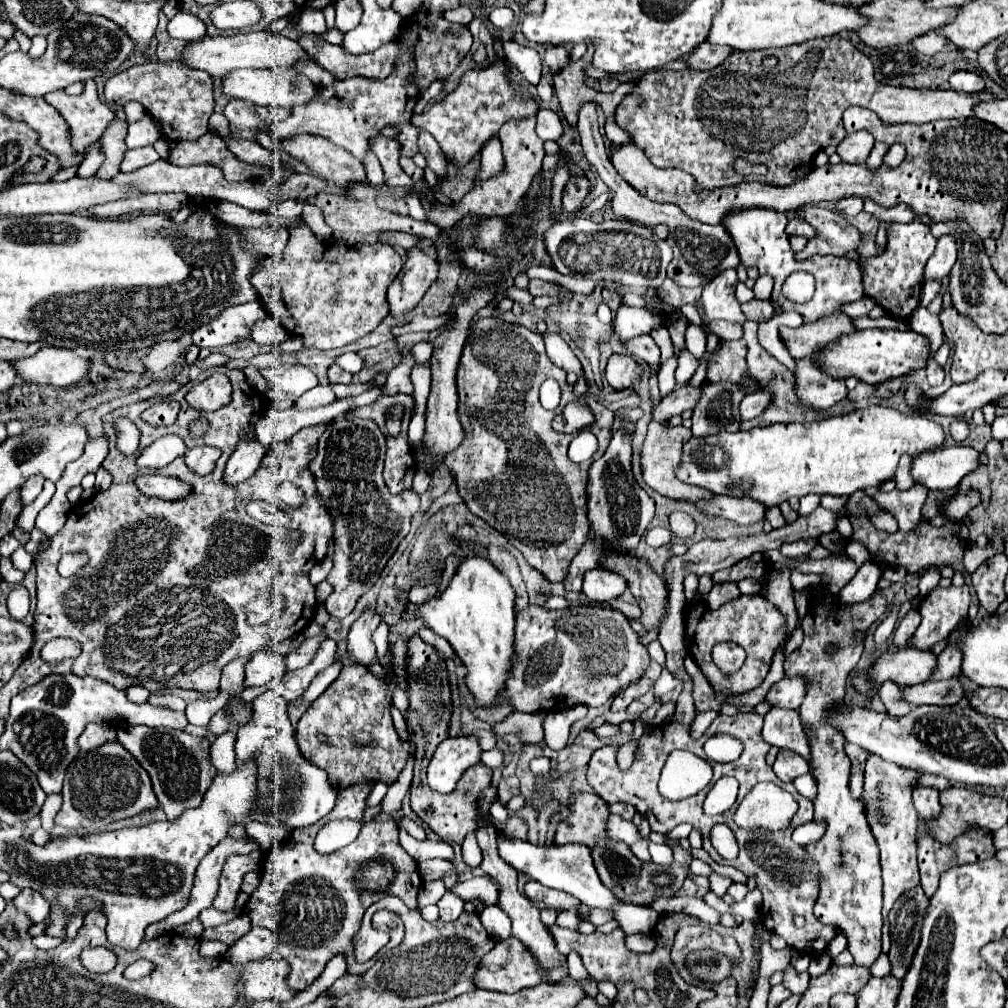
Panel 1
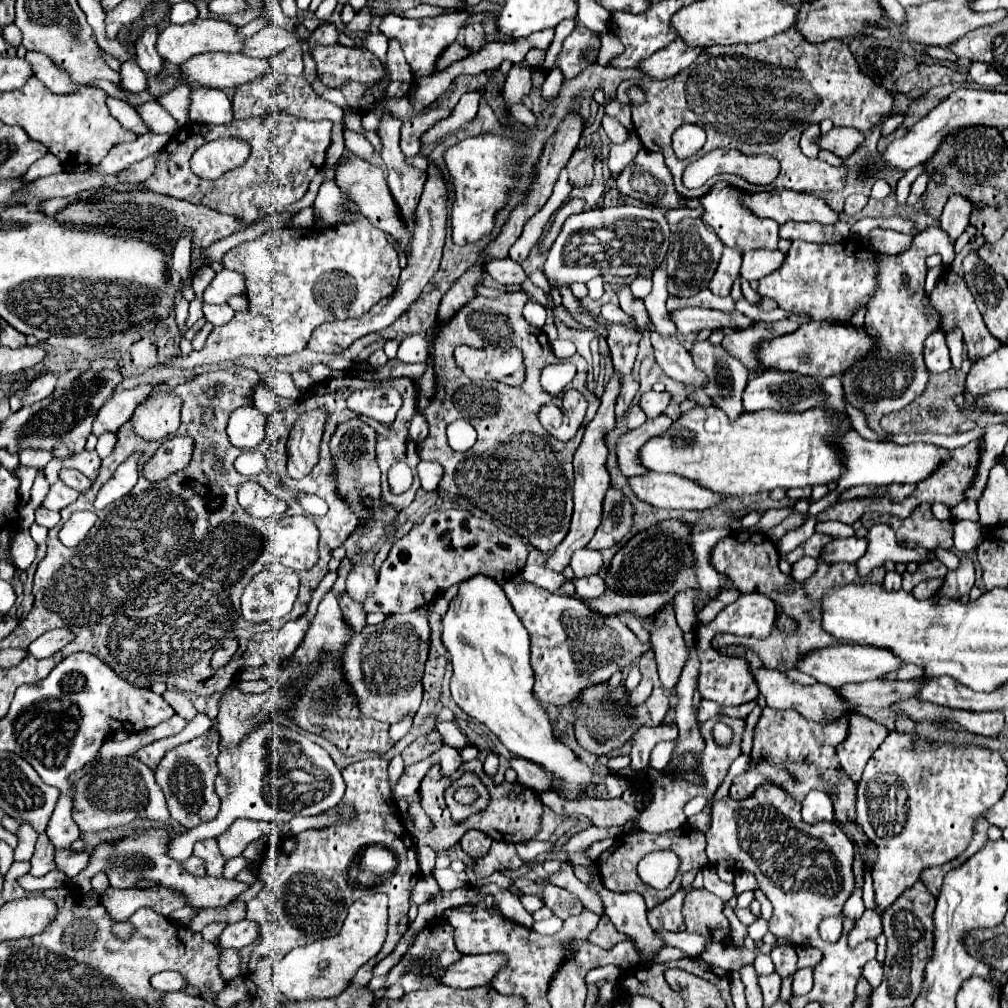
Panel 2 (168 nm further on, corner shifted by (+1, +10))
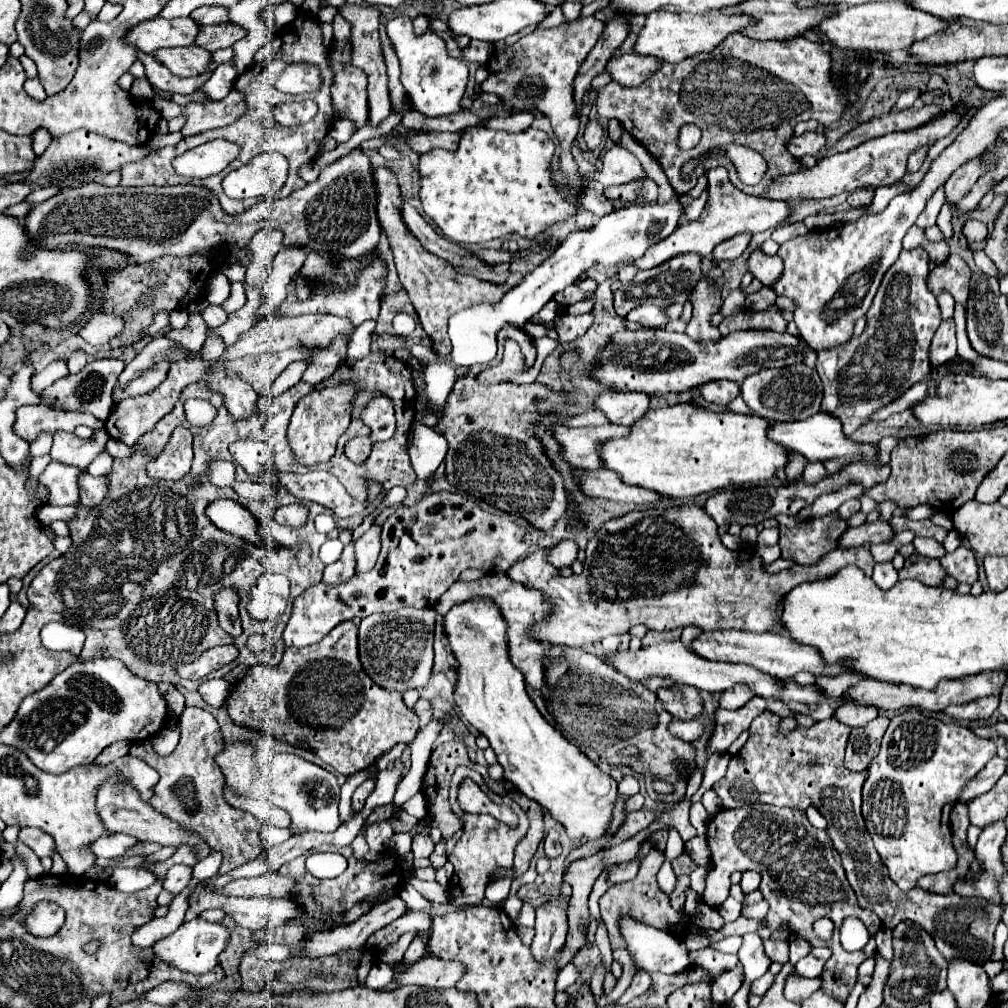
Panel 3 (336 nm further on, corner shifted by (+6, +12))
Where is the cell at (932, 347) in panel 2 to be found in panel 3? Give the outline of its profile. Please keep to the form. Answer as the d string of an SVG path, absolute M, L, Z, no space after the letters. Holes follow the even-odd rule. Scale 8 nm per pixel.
M943 320L941 326L937 328L931 348L929 348L929 360L931 366L937 368L941 364L945 364L947 360L955 358L957 350L955 350L955 322L953 320Z

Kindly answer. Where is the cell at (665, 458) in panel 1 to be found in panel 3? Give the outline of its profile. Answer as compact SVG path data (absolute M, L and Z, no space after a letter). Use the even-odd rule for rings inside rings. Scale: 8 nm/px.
M615 424L585 426L585 428L551 426L551 432L561 446L561 458L571 468L599 468L601 464L599 464L599 456L595 456L595 444L625 436L627 428Z

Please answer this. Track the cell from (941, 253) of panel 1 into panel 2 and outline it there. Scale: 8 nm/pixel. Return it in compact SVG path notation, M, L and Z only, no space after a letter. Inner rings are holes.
M952 196L946 202L944 212L940 216L940 226L952 238L952 242L956 242L956 238L968 228L970 210L970 202L964 196Z

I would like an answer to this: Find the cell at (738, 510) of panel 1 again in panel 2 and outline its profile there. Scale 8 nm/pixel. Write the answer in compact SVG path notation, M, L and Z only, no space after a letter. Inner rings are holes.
M648 472L642 478L630 478L630 486L640 500L664 510L706 510L724 500L722 494L678 474Z

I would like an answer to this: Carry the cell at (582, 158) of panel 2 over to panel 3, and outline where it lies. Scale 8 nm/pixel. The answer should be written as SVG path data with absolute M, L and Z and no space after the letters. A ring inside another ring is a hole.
M589 120L587 128L585 128L585 142L587 142L589 150L595 150L599 146L599 142L601 142L603 136L605 136L603 126L597 120Z

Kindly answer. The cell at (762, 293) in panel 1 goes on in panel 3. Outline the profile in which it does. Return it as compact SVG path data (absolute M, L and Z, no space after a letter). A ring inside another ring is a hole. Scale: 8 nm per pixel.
M723 166L711 168L707 172L707 180L709 180L709 200L705 204L703 214L693 222L681 224L669 238L651 246L639 260L633 262L639 270L655 268L655 266L667 262L669 258L679 256L679 254L711 256L713 248L717 244L721 244L723 240L729 240L735 232L763 232L763 230L775 228L777 224L781 224L791 214L789 204L783 204L783 202L777 202L777 200L763 200L761 196L749 196L749 194L737 190L729 182L727 170Z

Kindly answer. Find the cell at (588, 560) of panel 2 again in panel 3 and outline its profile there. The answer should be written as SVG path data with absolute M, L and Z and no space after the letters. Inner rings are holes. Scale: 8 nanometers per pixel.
M559 540L547 550L547 562L555 568L571 566L577 558L577 544L573 540Z

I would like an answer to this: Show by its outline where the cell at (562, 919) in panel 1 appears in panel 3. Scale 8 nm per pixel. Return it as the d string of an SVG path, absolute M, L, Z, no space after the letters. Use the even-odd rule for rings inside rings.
M524 903L515 920L515 925L533 928L535 925L535 908L529 903Z

